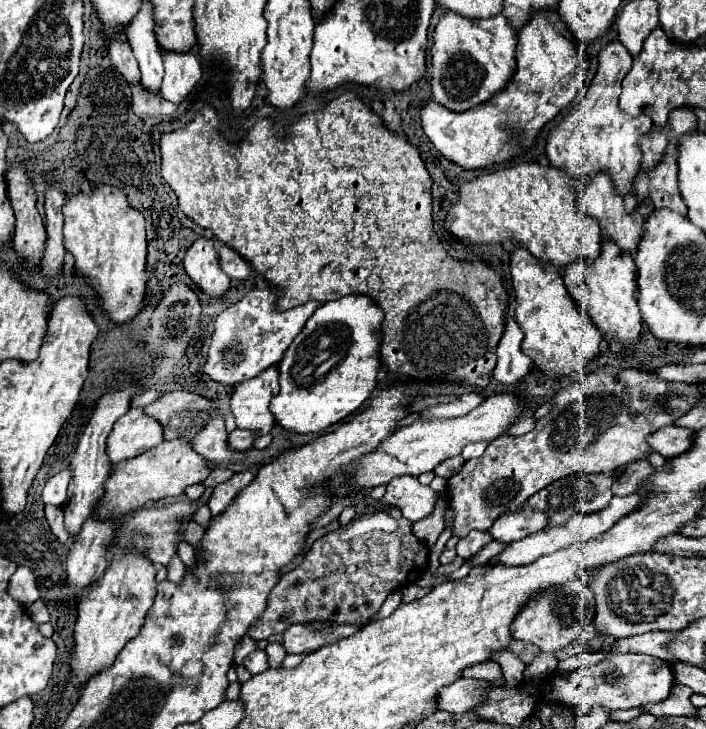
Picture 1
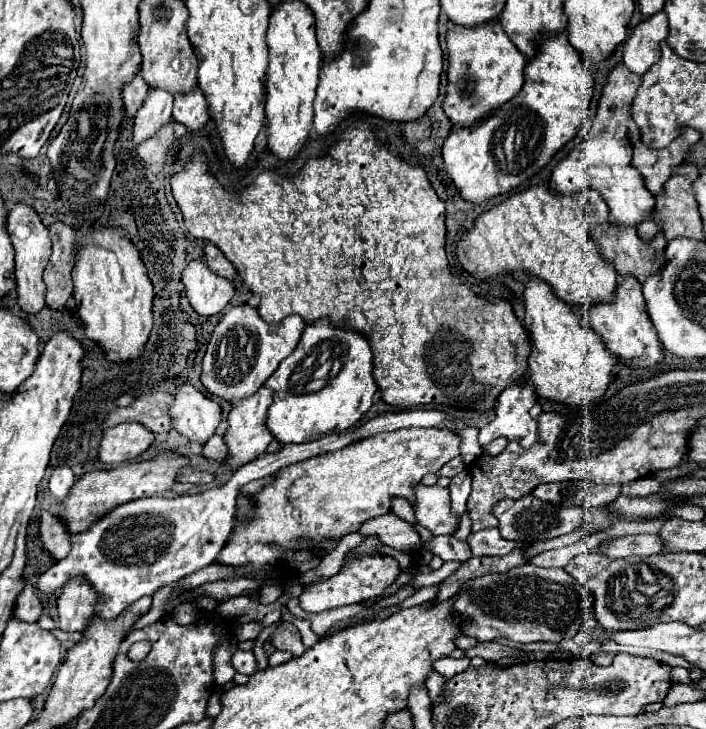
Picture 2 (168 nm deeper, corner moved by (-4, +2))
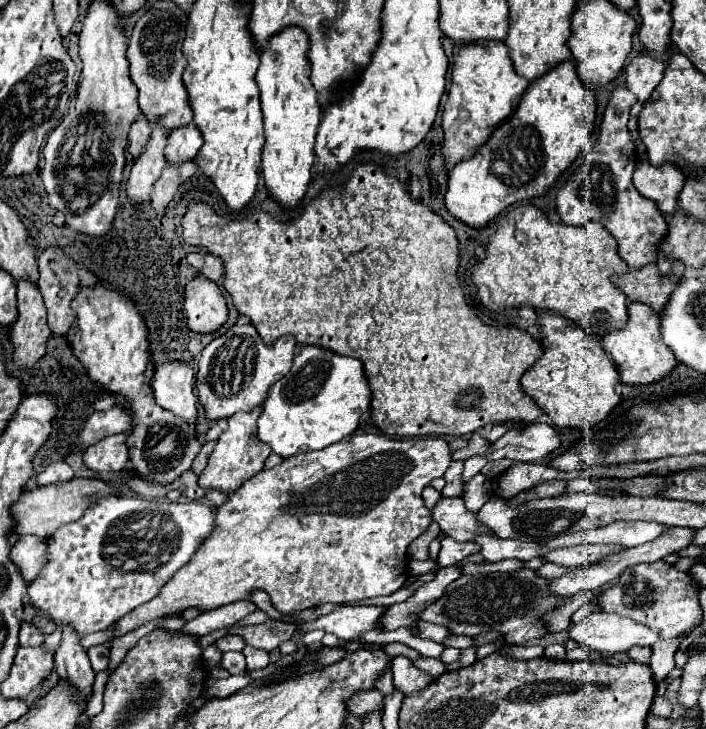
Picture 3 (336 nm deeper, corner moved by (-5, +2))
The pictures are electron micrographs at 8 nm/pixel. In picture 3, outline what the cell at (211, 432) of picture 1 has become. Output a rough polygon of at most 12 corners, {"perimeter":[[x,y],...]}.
{"perimeter":[[160,364],[156,404],[186,422],[198,420],[194,370]]}

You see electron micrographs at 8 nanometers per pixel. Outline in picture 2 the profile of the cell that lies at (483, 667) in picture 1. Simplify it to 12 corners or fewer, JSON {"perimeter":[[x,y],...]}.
{"perimeter":[[439,658],[433,662],[445,678],[453,678],[469,666],[467,658]]}

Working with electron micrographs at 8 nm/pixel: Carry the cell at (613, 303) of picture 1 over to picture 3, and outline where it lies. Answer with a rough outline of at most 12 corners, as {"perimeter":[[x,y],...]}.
{"perimeter":[[628,304],[602,346],[624,384],[660,380],[678,364],[658,312]]}

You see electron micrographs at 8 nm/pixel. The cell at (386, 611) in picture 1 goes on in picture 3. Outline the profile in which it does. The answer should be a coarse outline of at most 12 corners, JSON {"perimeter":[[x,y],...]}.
{"perimeter":[[276,620],[232,626],[230,634],[266,652],[276,650],[296,632],[294,624]]}

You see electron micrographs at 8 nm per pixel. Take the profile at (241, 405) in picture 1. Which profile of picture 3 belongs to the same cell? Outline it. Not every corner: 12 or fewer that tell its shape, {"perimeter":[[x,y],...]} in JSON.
{"perimeter":[[262,406],[230,416],[200,486],[230,492],[264,468]]}

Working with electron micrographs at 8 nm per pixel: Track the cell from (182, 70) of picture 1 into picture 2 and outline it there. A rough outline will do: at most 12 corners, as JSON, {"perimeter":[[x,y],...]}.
{"perimeter":[[175,96],[173,120],[199,132],[209,120],[205,96]]}

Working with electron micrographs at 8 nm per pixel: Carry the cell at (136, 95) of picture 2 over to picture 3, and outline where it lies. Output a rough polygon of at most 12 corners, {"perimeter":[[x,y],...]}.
{"perimeter":[[140,112],[128,132],[130,154],[150,136],[150,120]]}

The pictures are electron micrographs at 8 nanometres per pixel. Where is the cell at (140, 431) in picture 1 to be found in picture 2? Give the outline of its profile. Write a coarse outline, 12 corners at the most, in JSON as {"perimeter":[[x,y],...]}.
{"perimeter":[[135,422],[103,432],[99,460],[125,464],[155,436]]}

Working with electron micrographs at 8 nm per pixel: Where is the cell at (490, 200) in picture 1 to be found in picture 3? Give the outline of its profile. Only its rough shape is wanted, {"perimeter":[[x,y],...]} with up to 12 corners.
{"perimeter":[[532,204],[496,220],[480,302],[622,328],[628,264],[598,222]]}

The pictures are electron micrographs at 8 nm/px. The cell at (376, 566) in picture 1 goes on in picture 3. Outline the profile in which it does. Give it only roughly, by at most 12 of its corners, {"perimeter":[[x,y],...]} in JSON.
{"perimeter":[[238,634],[220,638],[216,644],[222,652],[240,650],[244,638]]}

